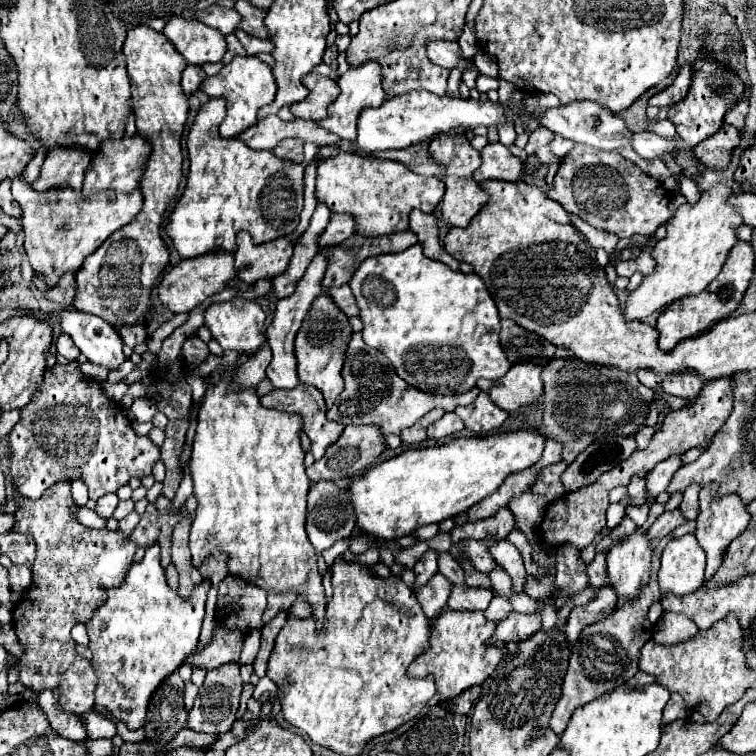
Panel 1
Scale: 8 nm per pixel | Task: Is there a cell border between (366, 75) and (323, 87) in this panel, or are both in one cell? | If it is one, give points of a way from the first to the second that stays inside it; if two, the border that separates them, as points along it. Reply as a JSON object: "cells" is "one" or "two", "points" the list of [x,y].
{"cells":"two","points":[[319,123],[321,120],[326,119],[328,107],[340,96],[341,89],[337,84],[336,78]]}

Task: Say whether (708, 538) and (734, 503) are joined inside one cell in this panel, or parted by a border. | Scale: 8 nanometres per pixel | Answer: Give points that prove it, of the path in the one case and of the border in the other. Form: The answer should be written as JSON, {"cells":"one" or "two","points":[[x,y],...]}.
{"cells":"one","points":[[720,511]]}

